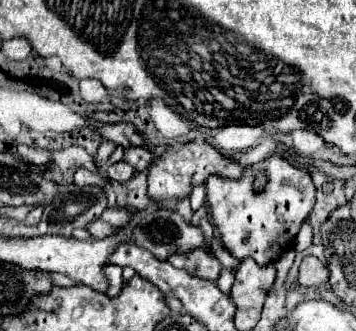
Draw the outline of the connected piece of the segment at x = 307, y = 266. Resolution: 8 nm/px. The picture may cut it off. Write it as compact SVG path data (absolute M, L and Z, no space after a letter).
M306 256L300 264L300 284L318 288L318 286L324 286L326 282L328 282L326 266L318 258Z

